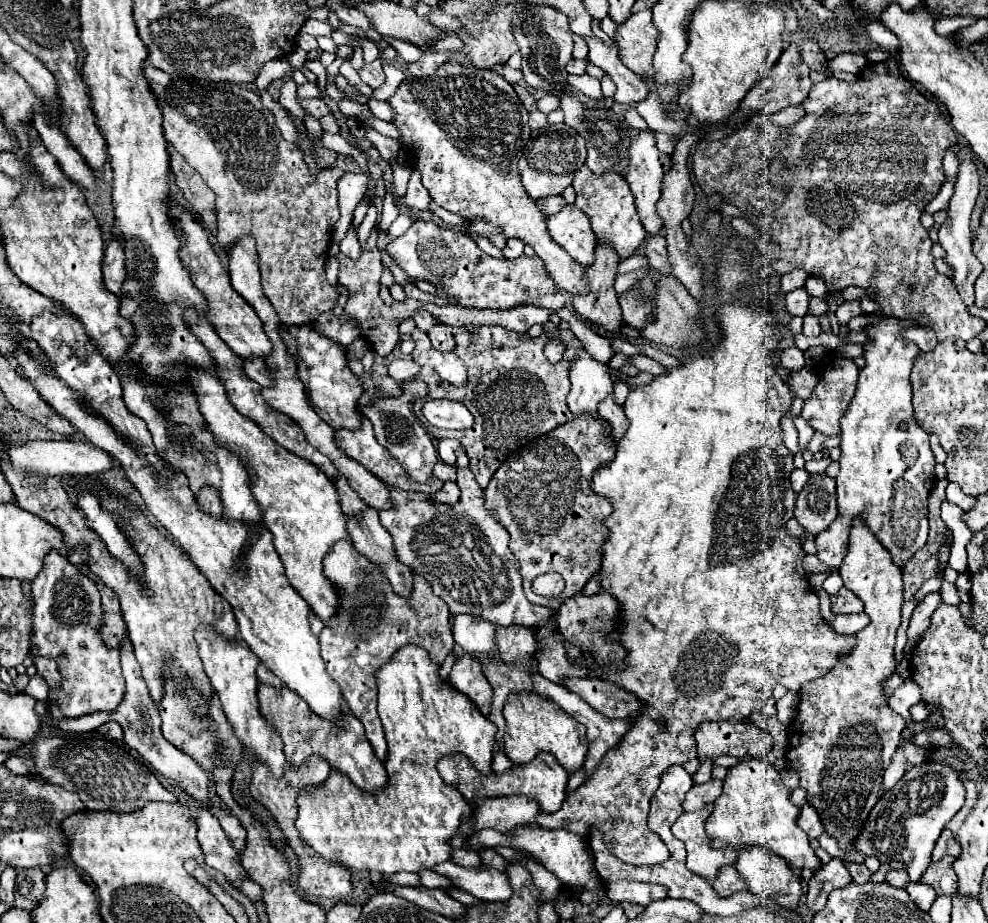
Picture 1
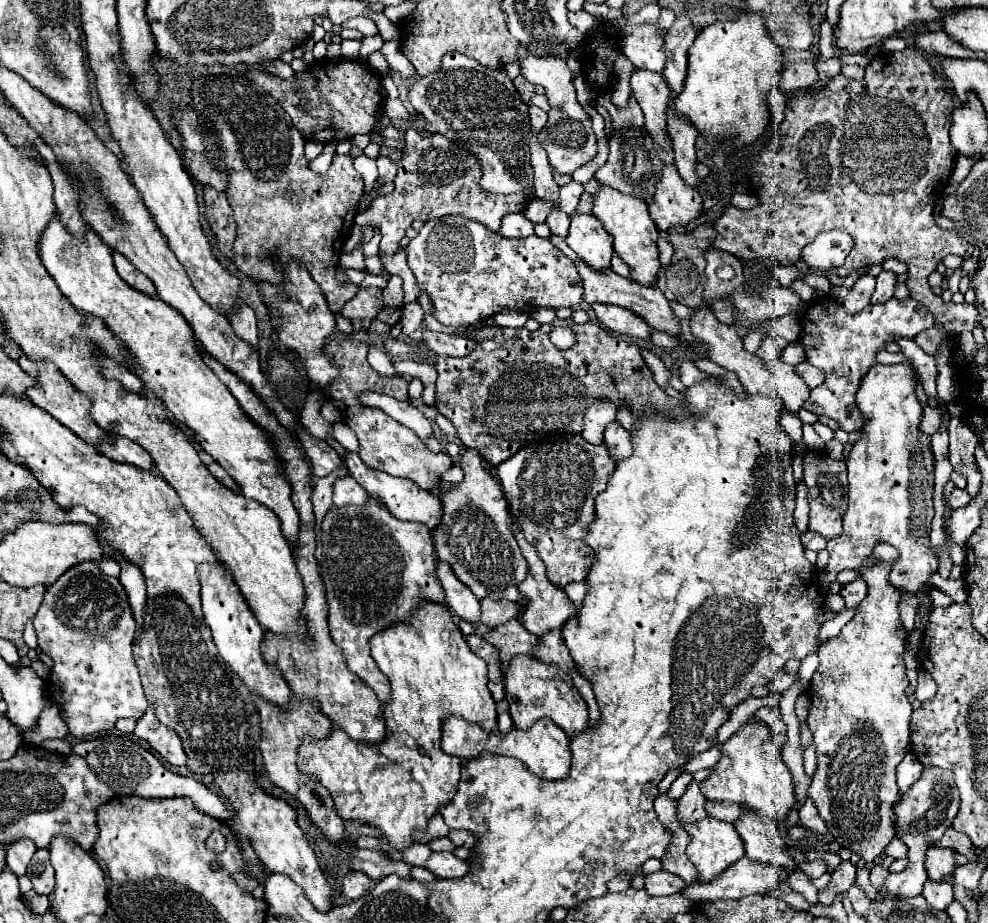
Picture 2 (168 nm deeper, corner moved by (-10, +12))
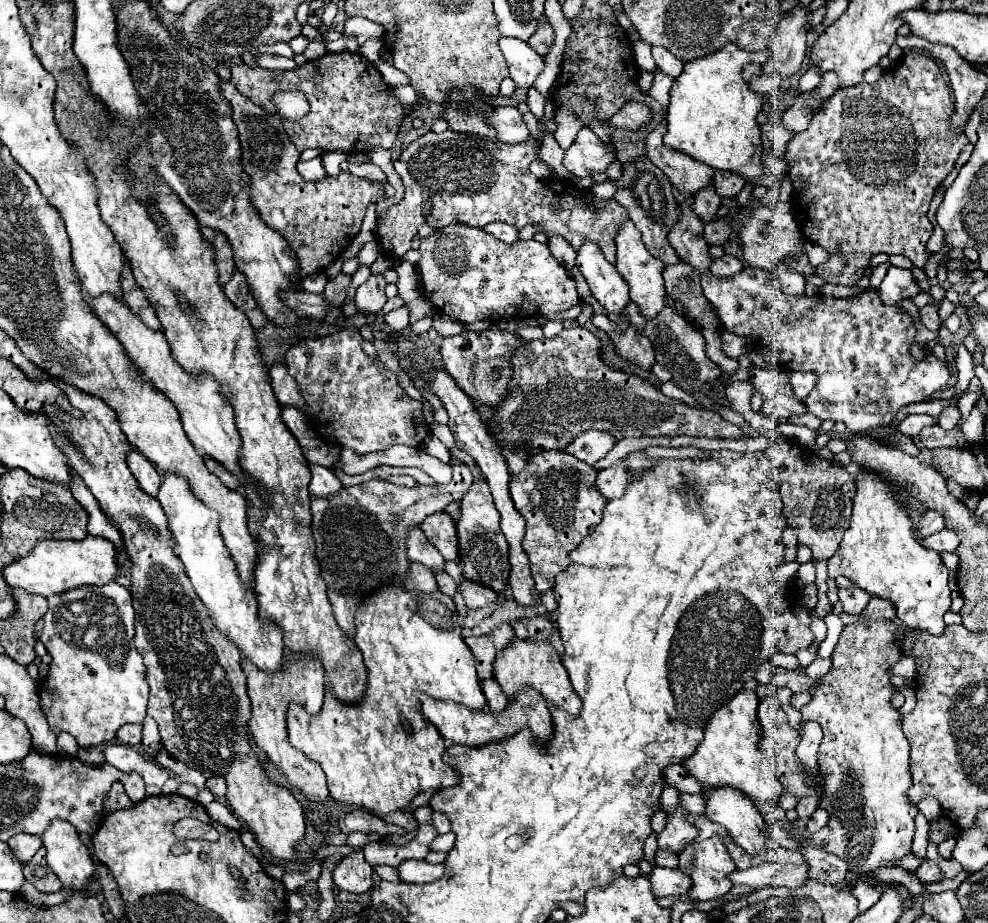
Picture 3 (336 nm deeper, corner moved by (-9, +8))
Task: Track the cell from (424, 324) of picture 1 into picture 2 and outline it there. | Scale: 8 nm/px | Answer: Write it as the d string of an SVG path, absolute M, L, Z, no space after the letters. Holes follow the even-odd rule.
M450 215L426 221L406 247L406 253L418 287L432 299L434 317L442 325L482 323L502 309L520 313L530 313L534 307L572 309L580 303L584 291L574 261L554 247L550 239L536 235L506 239L464 217Z

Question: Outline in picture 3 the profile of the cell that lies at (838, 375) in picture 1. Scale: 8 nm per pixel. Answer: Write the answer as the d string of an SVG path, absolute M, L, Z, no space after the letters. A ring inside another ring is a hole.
M753 267L725 279L703 273L701 287L703 295L717 311L725 331L751 337L757 345L759 341L761 345L771 345L777 349L779 359L793 365L795 371L815 371L819 377L817 385L803 399L803 403L807 403L807 411L821 421L841 421L851 433L867 433L889 425L901 407L919 403L949 383L949 369L935 355L925 355L923 361L915 361L911 357L909 347L915 339L915 319L901 307L883 305L875 291L865 291L853 299L835 299L827 295L791 297L781 291L781 285L773 273Z

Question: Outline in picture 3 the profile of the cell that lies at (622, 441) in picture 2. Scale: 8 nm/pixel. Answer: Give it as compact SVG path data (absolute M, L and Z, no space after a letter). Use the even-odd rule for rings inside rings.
M625 457L619 459L615 465L599 471L597 475L597 487L599 491L611 499L611 497L621 497L627 485L627 467L625 467Z

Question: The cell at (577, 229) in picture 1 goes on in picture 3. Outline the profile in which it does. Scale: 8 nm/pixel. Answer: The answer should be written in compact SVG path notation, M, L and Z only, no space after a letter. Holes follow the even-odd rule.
M583 243L583 247L579 247L577 251L575 265L591 287L593 297L605 307L605 315L613 319L619 329L627 327L627 319L621 315L621 309L629 303L629 287L621 279L617 269L609 261L605 261L599 245Z

